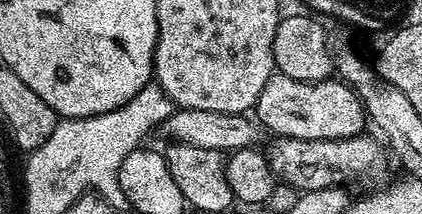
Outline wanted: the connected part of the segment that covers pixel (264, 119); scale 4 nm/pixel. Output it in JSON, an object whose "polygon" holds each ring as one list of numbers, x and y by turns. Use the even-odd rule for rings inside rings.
{"polygon":[[280,73,272,75,267,85,263,85,263,93,259,93,259,101,255,108,255,119,266,132,274,131,274,136,286,135,296,139,346,139,352,135,362,134,367,127,364,106,348,83,333,77,318,83,304,83]]}

